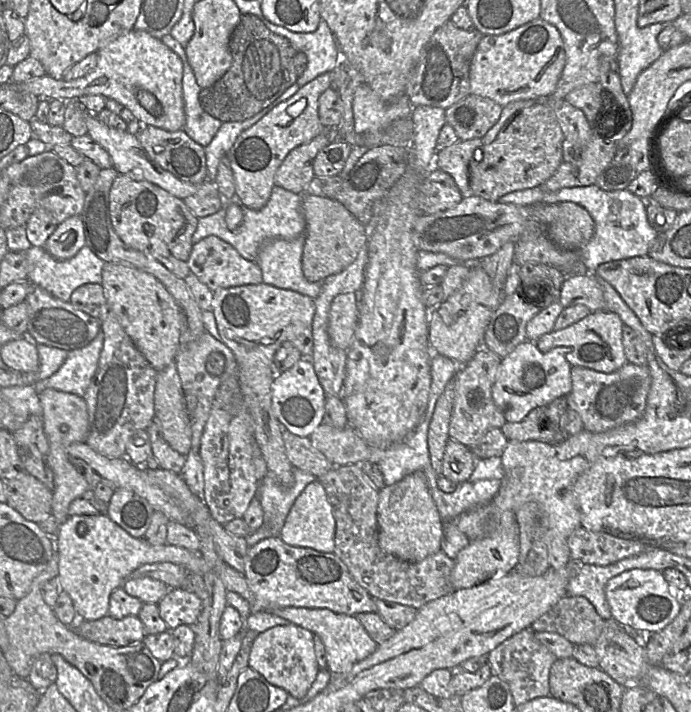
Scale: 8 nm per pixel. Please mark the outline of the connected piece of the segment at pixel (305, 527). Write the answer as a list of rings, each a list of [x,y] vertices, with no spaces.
[[[320,481],[309,483],[296,499],[282,527],[279,538],[295,547],[312,548],[326,553],[335,550],[336,522],[326,491]]]

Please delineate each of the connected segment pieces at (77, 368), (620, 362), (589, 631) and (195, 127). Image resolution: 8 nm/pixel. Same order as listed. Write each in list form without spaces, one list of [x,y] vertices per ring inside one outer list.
[[[100,330],[86,347],[68,351],[58,371],[33,385],[36,391],[39,393],[43,389],[52,388],[83,397],[97,371],[103,342],[104,333]]]
[[[606,310],[596,311],[562,330],[551,331],[534,342],[543,353],[556,347],[564,348],[565,358],[572,367],[612,373],[628,363],[622,343],[623,327],[624,323],[617,314]]]
[[[566,595],[530,628],[534,632],[557,633],[574,645],[593,646],[610,621],[602,619],[586,598]]]
[[[170,34],[164,35],[160,40],[175,52],[182,61],[182,89],[185,111],[185,125],[183,130],[197,144],[206,147],[213,140],[223,122],[212,117],[202,108],[199,101],[201,88],[197,84],[183,46]]]

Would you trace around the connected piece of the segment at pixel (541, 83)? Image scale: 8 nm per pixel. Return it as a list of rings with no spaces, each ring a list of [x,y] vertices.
[[[540,18],[501,35],[485,35],[470,65],[470,94],[489,98],[502,107],[519,100],[547,99],[555,91],[565,63],[558,29]]]

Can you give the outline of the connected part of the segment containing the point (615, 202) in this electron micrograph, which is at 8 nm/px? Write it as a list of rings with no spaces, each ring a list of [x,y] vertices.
[[[596,184],[586,187],[563,188],[550,192],[544,186],[507,193],[498,199],[498,203],[515,205],[554,204],[573,202],[585,208],[595,222],[595,233],[588,244],[580,250],[581,260],[587,273],[595,274],[601,264],[648,255],[651,243],[659,234],[649,223],[646,213],[646,201],[634,195],[627,189],[605,191]]]

